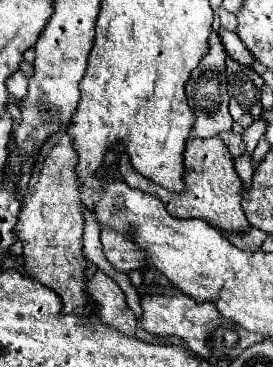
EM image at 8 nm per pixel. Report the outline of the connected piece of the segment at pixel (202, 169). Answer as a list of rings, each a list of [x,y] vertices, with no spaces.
[[[217,136],[215,138],[191,138],[187,142],[187,148],[185,148],[187,190],[183,194],[167,192],[163,186],[141,176],[137,170],[133,170],[133,166],[129,164],[129,158],[125,154],[121,154],[121,158],[119,158],[119,172],[131,188],[157,196],[165,204],[165,208],[171,212],[173,218],[201,218],[207,224],[211,224],[223,232],[249,232],[249,222],[241,208],[243,182],[241,182],[239,174],[235,172],[233,158],[231,158],[227,146]]]

